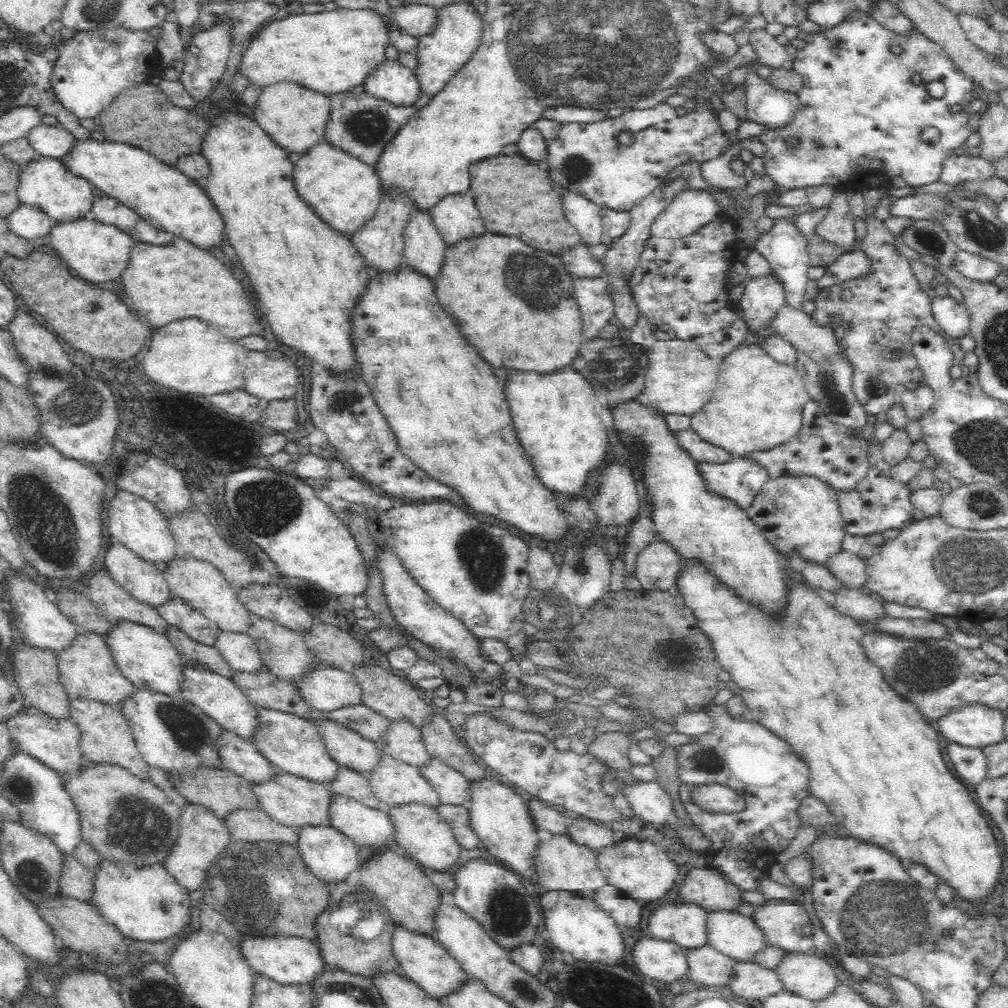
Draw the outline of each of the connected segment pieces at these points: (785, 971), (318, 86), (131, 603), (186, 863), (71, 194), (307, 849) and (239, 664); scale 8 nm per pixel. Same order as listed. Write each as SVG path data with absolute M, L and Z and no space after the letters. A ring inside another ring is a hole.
M785 951L775 972L783 989L812 1001L828 997L838 985L826 956L813 952Z
M403 4L391 7L391 10L390 14L383 16L370 8L336 7L328 12L290 15L282 20L274 20L265 24L251 40L240 60L239 73L256 88L264 88L274 82L295 81L316 92L332 95L362 86L380 64L386 62L386 48L391 45L391 31L418 38L432 32L436 24L436 8L427 4Z
M96 570L88 580L88 596L91 603L100 609L110 623L133 620L165 634L167 622L158 611L130 595L114 581L106 570Z
M186 803L179 807L178 836L163 860L164 868L176 882L192 892L200 888L208 865L232 842L230 831L224 819L217 817L210 809L198 803Z
M38 156L21 170L17 193L19 203L42 208L52 218L53 224L79 219L91 210L95 199L90 181L72 173L61 159L48 156Z
M305 824L297 829L297 842L300 856L304 859L306 866L326 884L332 881L345 880L351 872L359 867L359 846L354 844L343 832L338 831L332 825Z
M221 630L217 633L214 648L222 653L232 671L253 673L262 666L263 662L255 641L247 632L245 634Z

